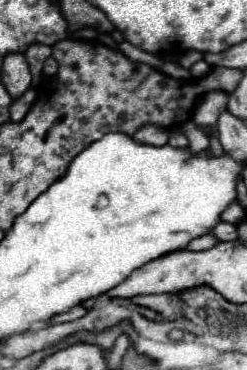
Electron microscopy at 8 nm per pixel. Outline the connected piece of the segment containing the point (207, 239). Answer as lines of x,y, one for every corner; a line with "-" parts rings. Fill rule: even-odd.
206,234
206,236
194,238
194,240
192,240
192,242
186,246
186,250
194,250
194,252
198,252
198,250
208,250
208,248
212,248
216,242
218,242
218,240
216,240
214,236

